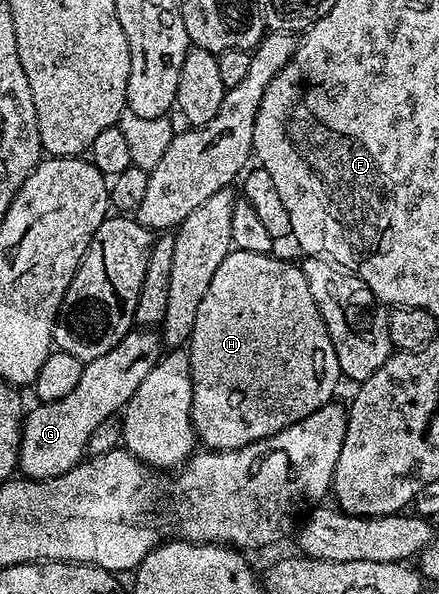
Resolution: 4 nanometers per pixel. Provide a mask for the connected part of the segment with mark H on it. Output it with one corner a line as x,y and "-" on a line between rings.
235,249
230,252
223,263
214,272
205,297
197,310
196,323
193,325
189,340
189,356
191,358
191,382
193,383
193,403
191,404
191,422
195,428
196,438
203,441
208,450
240,449
249,443
257,443
269,435
277,435
285,427
313,415
313,411
328,404
341,382
339,364
333,343
329,339
329,331
317,311
317,303
313,303
313,295
309,291
309,283
305,283
305,275
298,264
290,265
287,261
278,261
271,253
255,254

